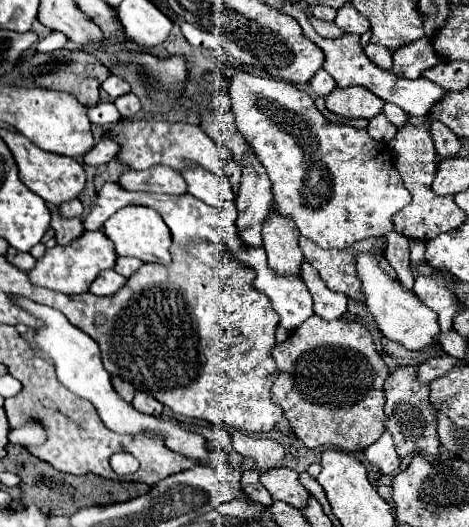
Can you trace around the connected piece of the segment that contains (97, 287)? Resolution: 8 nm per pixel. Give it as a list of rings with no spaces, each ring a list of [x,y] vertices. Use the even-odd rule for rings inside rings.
[[[102,271],[94,283],[90,285],[90,291],[94,295],[112,295],[116,293],[122,285],[126,283],[126,279],[122,275],[118,275],[116,271]]]

